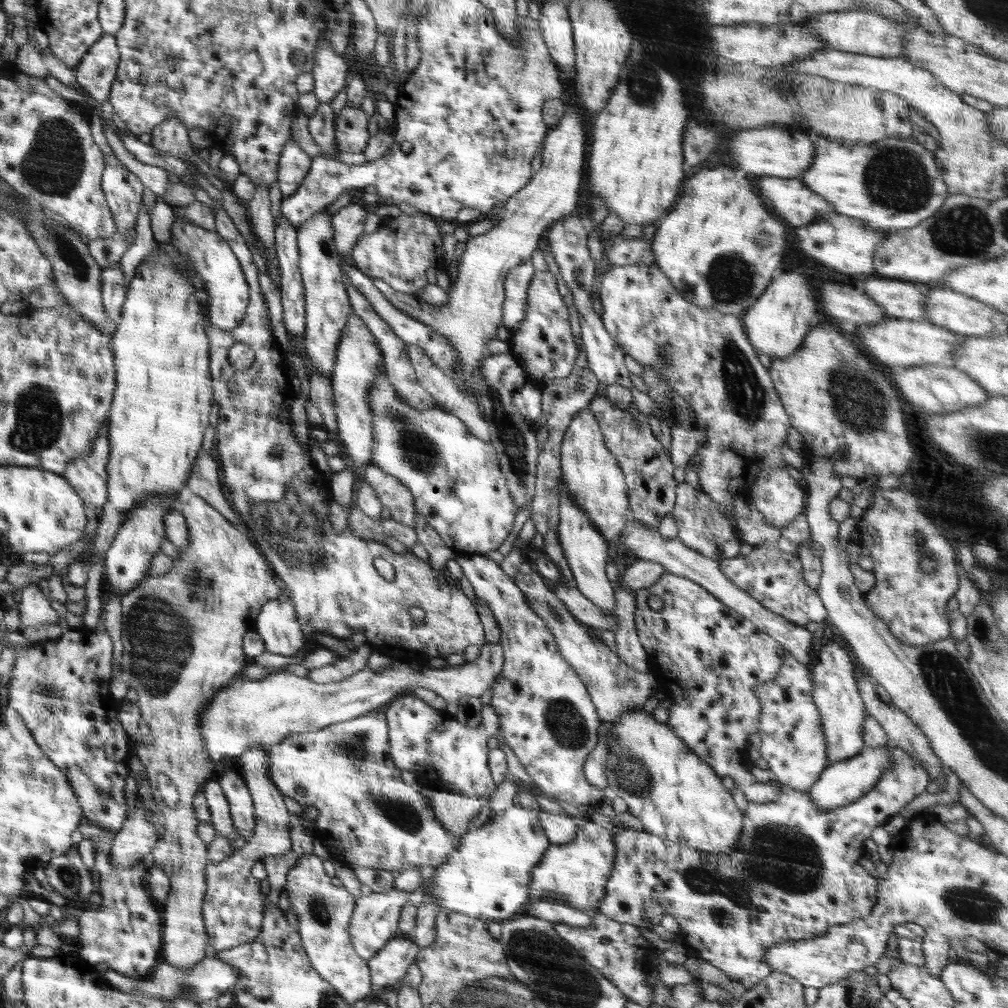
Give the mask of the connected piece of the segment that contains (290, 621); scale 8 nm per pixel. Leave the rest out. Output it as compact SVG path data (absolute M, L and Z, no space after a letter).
M276 598L266 603L253 629L260 635L269 653L294 656L304 651L306 640L290 599Z

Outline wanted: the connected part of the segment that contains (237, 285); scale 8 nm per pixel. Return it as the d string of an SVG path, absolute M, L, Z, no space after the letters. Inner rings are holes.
M175 216L171 228L172 245L178 250L184 260L188 259L193 266L193 274L202 279L206 285L209 298L207 325L230 331L241 324L245 318L249 304L249 289L239 260L232 253L231 247L217 234L208 231L198 224L188 222L184 217Z

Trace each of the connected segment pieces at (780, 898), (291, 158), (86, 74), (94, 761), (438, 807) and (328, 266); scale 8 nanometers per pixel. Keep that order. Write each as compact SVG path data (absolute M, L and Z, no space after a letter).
M894 747L891 751L891 758L893 758L893 768L886 770L884 775L880 777L879 782L870 790L865 796L858 798L848 806L836 807L836 809L822 809L811 800L809 790L793 790L790 786L785 786L777 780L769 781L768 785L777 786L779 792L775 800L766 802L765 804L757 804L756 802L748 802L746 810L742 815L742 835L738 837L738 845L729 854L707 854L706 852L698 852L694 848L682 843L682 841L674 841L666 837L659 837L655 834L650 834L646 831L640 830L622 830L615 834L614 845L616 845L616 857L612 868L612 873L605 884L605 895L600 899L600 906L598 912L604 916L618 921L622 924L631 924L637 927L643 926L652 928L655 924L660 924L661 918L664 914L670 914L676 918L680 931L677 939L680 940L682 949L689 954L697 954L700 958L708 960L712 966L716 966L724 971L731 979L734 979L746 990L756 986L764 977L772 973L772 968L764 962L764 953L768 947L776 943L790 941L799 941L816 938L821 934L826 934L826 931L834 925L841 925L852 922L856 919L861 919L868 916L869 911L876 904L876 878L871 876L858 864L860 858L866 856L867 849L865 845L870 841L870 834L874 827L881 825L884 820L892 815L896 815L899 810L909 804L915 797L925 792L929 784L928 772L921 768L919 760L915 761L912 756L904 753L904 750Z
M288 139L278 161L278 178L282 198L292 196L311 167L312 158L293 140Z
M103 33L98 42L76 65L75 78L79 86L96 102L108 102L112 82L116 78L119 49L115 35Z
M67 628L63 634L55 639L36 641L28 647L14 648L14 664L8 680L8 706L14 708L16 713L30 728L41 750L47 754L50 762L55 763L68 775L73 790L79 796L80 809L84 815L104 827L108 833L118 832L123 828L128 816L128 794L126 774L128 768L124 758L128 756L128 738L120 723L120 708L118 700L110 694L110 661L114 640L104 628L75 630Z
M432 790L431 802L434 804L436 819L456 837L458 833L464 836L468 832L471 820L477 817L485 804L482 798L461 798L449 790Z
M328 207L316 212L304 225L297 227L297 248L306 305L304 350L312 364L312 370L330 376L336 361L336 347L342 339L342 331L352 309L345 285L342 283L343 258L335 246L335 232L332 229L332 217L328 214Z

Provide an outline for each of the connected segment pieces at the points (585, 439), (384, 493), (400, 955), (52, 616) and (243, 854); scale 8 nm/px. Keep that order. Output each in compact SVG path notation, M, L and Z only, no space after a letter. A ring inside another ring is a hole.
M582 409L568 425L563 436L560 452L562 485L576 501L580 509L591 519L608 546L618 545L618 537L624 531L626 514L629 513L628 488L625 475L616 457L604 445L604 433L590 409Z
M370 464L366 469L364 481L368 481L374 487L382 505L386 507L386 510L390 510L393 520L416 528L414 525L414 497L400 479L385 473L380 470L380 467Z
M410 934L392 937L376 955L367 960L372 983L368 998L383 997L386 988L398 986L419 952Z
M38 582L30 583L22 589L22 597L18 603L18 615L20 618L18 632L23 632L30 626L47 627L59 620L58 613L50 605L48 596L42 592Z
M252 746L239 758L246 787L255 808L255 827L252 838L239 850L220 863L210 863L206 870L206 896L202 902L202 916L209 944L221 954L230 947L252 942L260 934L263 916L263 896L259 880L252 874L252 867L263 857L288 854L290 846L290 814L283 802L283 795L268 775L269 746Z

